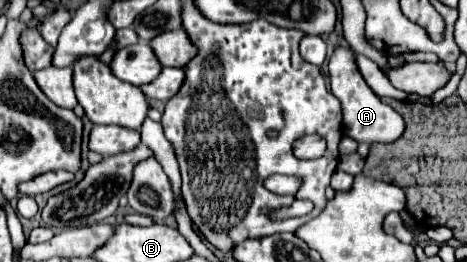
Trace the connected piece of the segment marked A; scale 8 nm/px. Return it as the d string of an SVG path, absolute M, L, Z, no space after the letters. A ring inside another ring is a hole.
M336 48L334 54L332 54L332 58L330 58L330 86L332 86L332 94L342 104L344 134L350 136L350 138L354 138L356 142L364 142L368 146L396 142L404 134L406 122L404 122L404 118L398 112L392 110L392 106L384 104L370 90L370 86L364 82L362 74L356 68L354 56L356 54L350 48Z

